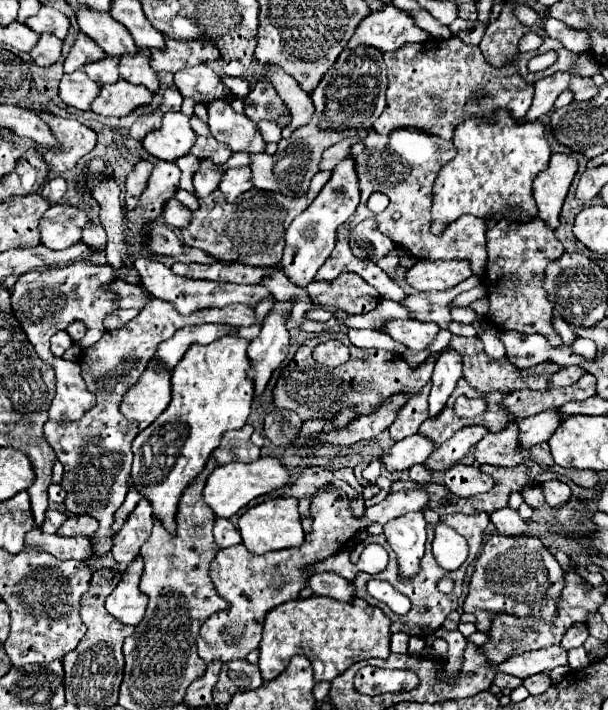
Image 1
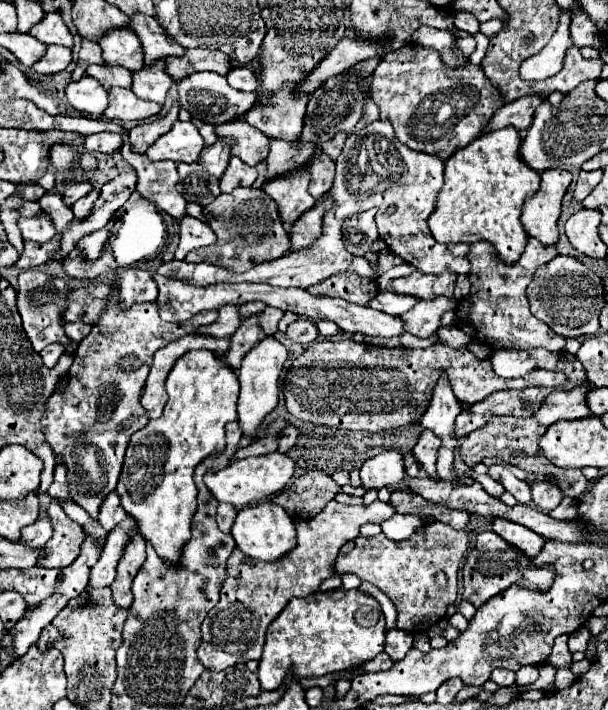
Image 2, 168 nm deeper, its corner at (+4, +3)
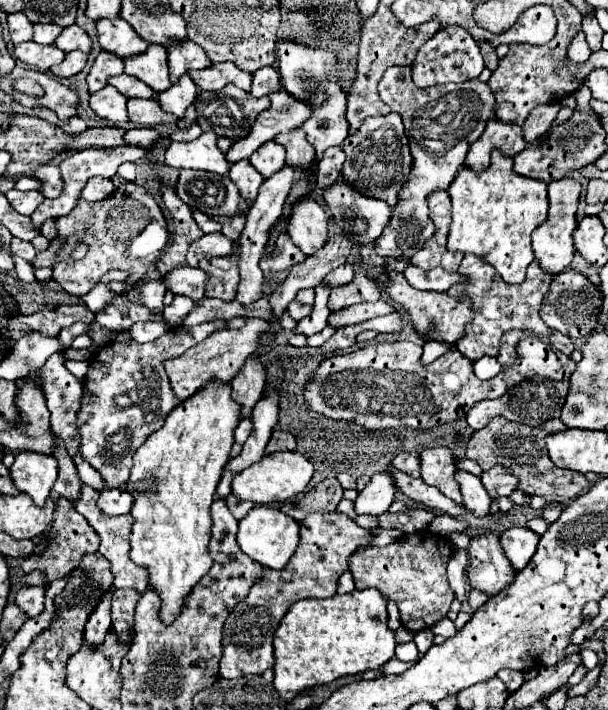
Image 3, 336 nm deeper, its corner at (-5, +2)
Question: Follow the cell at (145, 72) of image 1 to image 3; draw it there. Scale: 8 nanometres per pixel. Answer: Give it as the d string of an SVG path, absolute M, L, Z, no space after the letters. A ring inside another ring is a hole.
M185 73L179 83L171 85L167 91L161 91L161 93L155 93L155 101L161 105L163 111L167 113L173 113L177 117L183 117L183 111L195 101L197 97L197 85L193 83L193 79Z

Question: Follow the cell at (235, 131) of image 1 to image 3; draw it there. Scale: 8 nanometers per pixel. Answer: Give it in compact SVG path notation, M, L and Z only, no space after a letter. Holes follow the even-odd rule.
M267 141L249 157L249 161L267 179L285 165L285 147L275 141Z

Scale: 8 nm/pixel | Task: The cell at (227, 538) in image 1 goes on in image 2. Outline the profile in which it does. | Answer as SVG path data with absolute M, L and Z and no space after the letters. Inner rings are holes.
M218 504L218 510L216 510L216 522L218 522L218 528L222 532L230 532L232 528L232 522L236 518L236 508L234 506L228 506L228 504Z

